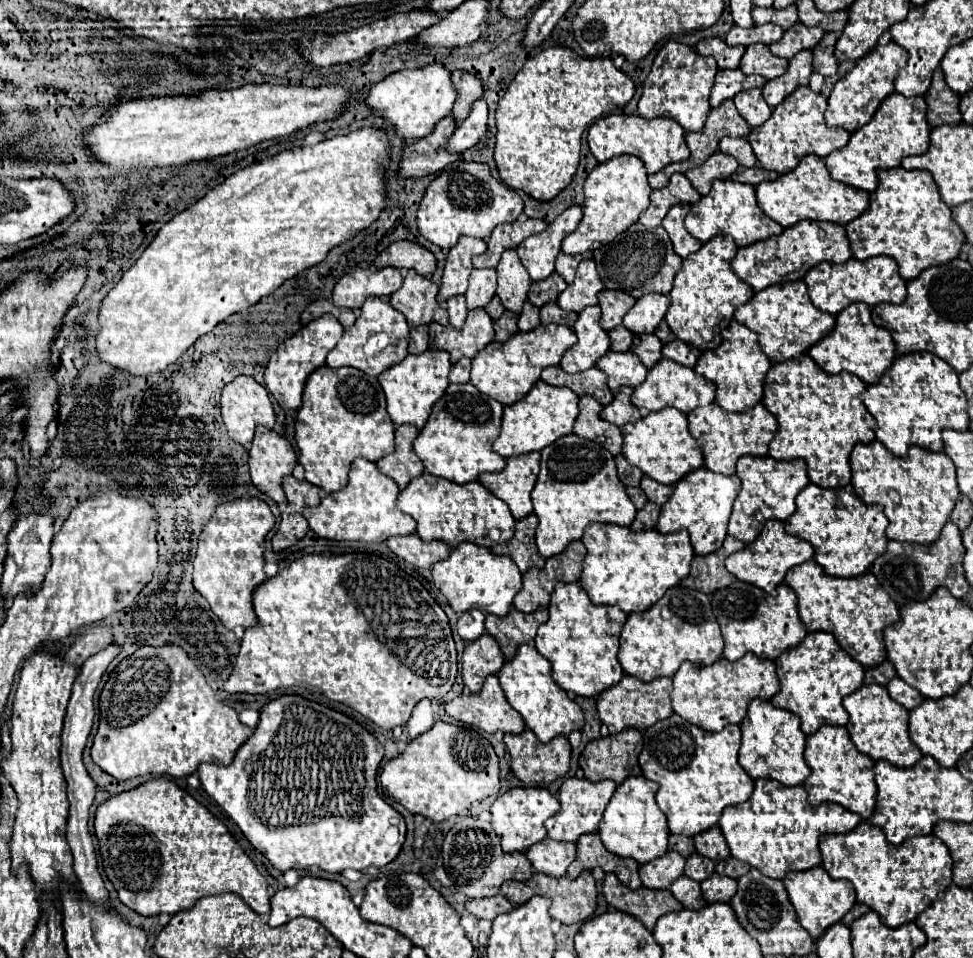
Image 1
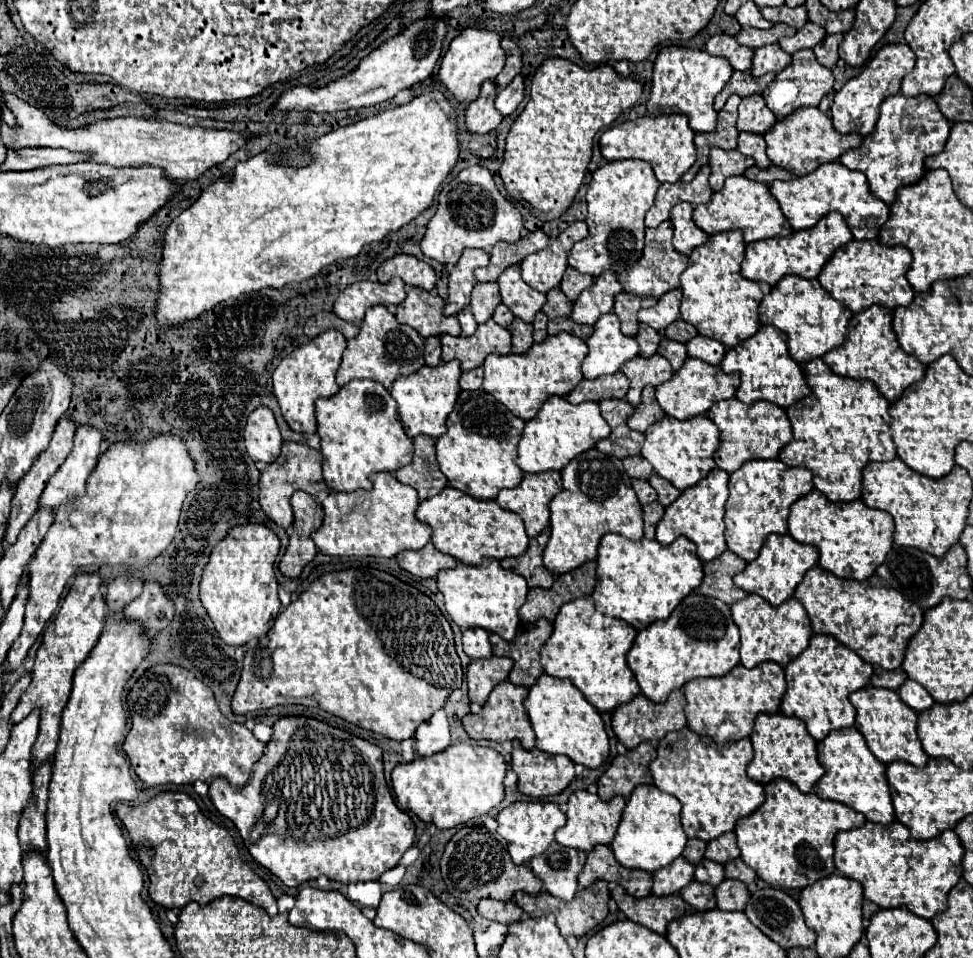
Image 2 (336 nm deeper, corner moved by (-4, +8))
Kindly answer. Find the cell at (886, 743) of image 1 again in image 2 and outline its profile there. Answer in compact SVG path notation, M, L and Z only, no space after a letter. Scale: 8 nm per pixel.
M867 685L867 687L851 693L849 701L857 709L855 727L863 733L871 753L879 761L891 763L891 761L901 759L901 761L907 761L915 767L923 767L929 761L929 757L923 751L923 745L919 743L919 737L917 737L917 711L907 707L899 699L897 691L887 691L887 689Z

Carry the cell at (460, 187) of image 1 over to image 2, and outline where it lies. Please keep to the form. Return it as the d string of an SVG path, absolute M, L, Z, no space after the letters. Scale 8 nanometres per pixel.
M471 165L441 189L437 211L427 225L425 237L421 239L421 251L443 265L455 265L463 249L479 247L487 251L497 241L515 243L519 241L521 231L523 217L515 203L499 193L489 169L483 165Z

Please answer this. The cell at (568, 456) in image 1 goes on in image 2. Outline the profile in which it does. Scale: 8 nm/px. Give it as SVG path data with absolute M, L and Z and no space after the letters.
M597 447L577 455L563 467L563 489L549 503L551 539L543 551L543 565L551 573L565 573L597 557L599 539L605 533L619 533L629 539L643 537L643 507L631 487L621 461L603 455Z

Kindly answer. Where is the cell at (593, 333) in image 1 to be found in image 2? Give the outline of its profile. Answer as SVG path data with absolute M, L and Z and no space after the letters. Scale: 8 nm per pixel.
M605 313L593 325L593 335L585 341L589 347L583 359L583 377L597 379L601 375L617 373L619 367L639 355L639 345L635 337L627 337L619 329L619 317L615 313Z

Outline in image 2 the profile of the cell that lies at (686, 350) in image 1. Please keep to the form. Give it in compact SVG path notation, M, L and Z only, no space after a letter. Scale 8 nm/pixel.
M697 335L697 337L693 337L691 341L685 343L689 357L701 359L701 361L705 361L709 365L719 365L719 361L723 359L727 349L721 347L721 345L723 343L719 343L715 339L709 339L709 337L701 337L701 335Z

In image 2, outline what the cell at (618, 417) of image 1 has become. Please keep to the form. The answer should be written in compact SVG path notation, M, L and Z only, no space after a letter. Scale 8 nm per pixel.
M645 387L641 393L641 403L635 407L635 415L631 415L631 419L627 419L627 425L635 431L647 431L649 425L653 425L655 421L663 419L663 409L655 403L653 399L653 387Z

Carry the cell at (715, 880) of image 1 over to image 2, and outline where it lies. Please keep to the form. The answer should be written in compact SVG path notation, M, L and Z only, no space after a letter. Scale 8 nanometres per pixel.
M723 879L723 883L715 887L715 899L717 907L723 911L743 911L749 899L749 891L747 885L739 883L737 879Z

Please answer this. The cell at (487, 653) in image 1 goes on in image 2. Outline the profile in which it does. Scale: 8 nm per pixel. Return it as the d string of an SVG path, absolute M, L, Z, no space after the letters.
M493 655L491 659L475 659L467 669L467 683L469 683L469 699L483 705L491 693L491 689L505 681L513 663L507 657Z

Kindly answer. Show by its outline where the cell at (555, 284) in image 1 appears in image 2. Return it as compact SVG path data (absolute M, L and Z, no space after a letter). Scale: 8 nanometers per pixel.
M559 287L551 289L547 293L547 303L543 305L543 311L549 319L557 319L557 317L569 317L571 313L571 301L563 295L563 291Z

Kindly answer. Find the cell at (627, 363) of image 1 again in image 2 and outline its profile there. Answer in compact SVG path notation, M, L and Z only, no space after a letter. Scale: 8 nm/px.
M637 355L635 359L629 359L627 363L623 363L621 367L621 373L625 373L631 381L631 387L627 391L627 401L637 407L639 405L639 399L641 399L641 389L645 385L661 385L663 381L671 379L673 375L673 369L669 365L669 361L661 355L653 355L651 359L643 359L641 355Z

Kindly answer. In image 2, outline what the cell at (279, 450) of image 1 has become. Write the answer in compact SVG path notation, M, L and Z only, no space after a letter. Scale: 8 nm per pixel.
M283 443L279 459L275 459L275 463L269 463L261 471L259 489L261 489L259 493L261 509L267 513L271 521L287 529L293 523L293 511L289 505L291 493L297 489L303 489L309 495L317 495L321 489L327 489L321 475L321 453L317 449L311 449L307 443Z

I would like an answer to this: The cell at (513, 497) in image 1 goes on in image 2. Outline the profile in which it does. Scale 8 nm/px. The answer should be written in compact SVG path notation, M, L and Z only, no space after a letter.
M543 471L543 475L523 475L517 487L503 489L495 501L503 509L515 511L523 519L527 535L537 537L549 525L549 501L559 491L559 471Z

